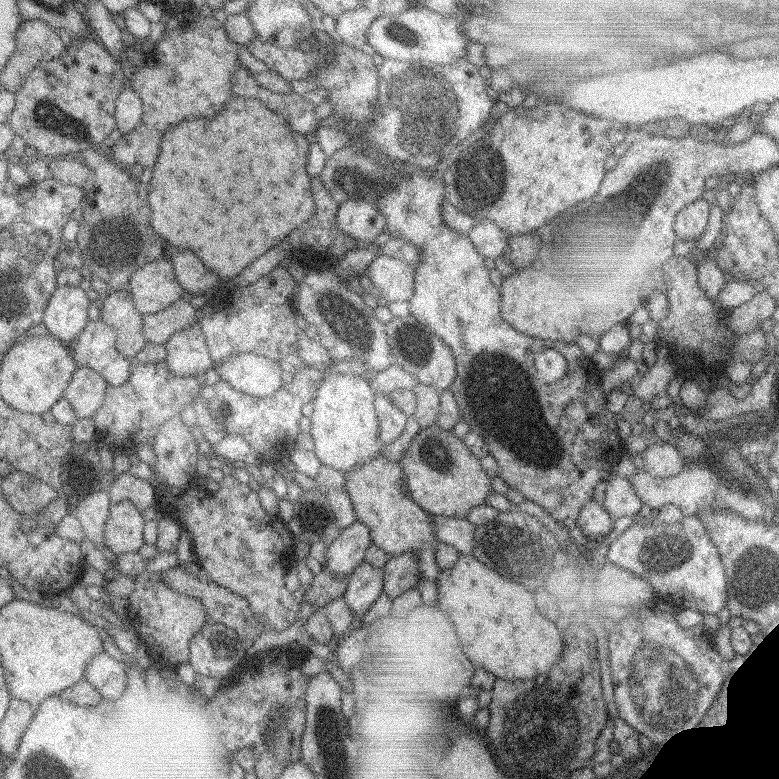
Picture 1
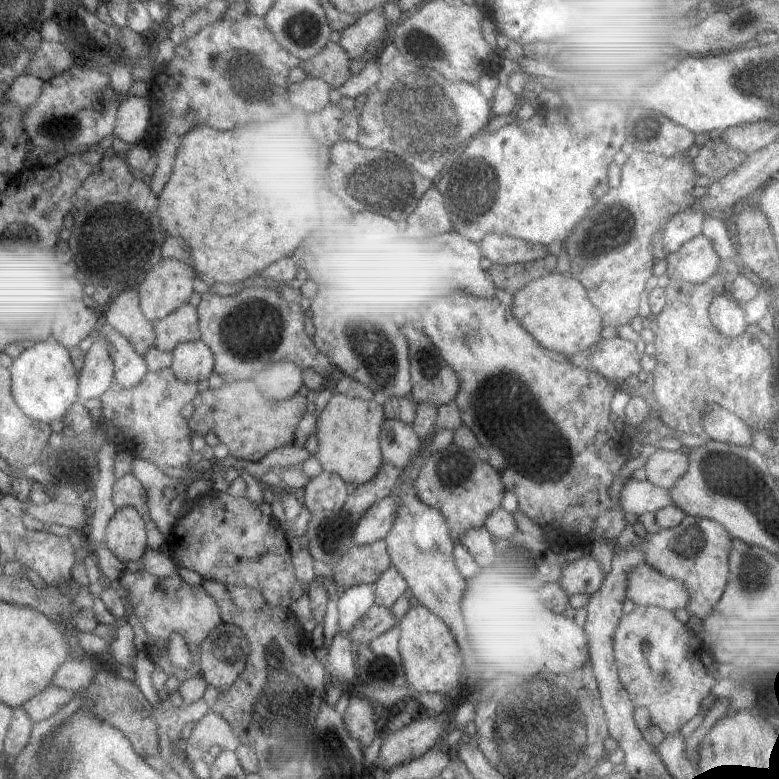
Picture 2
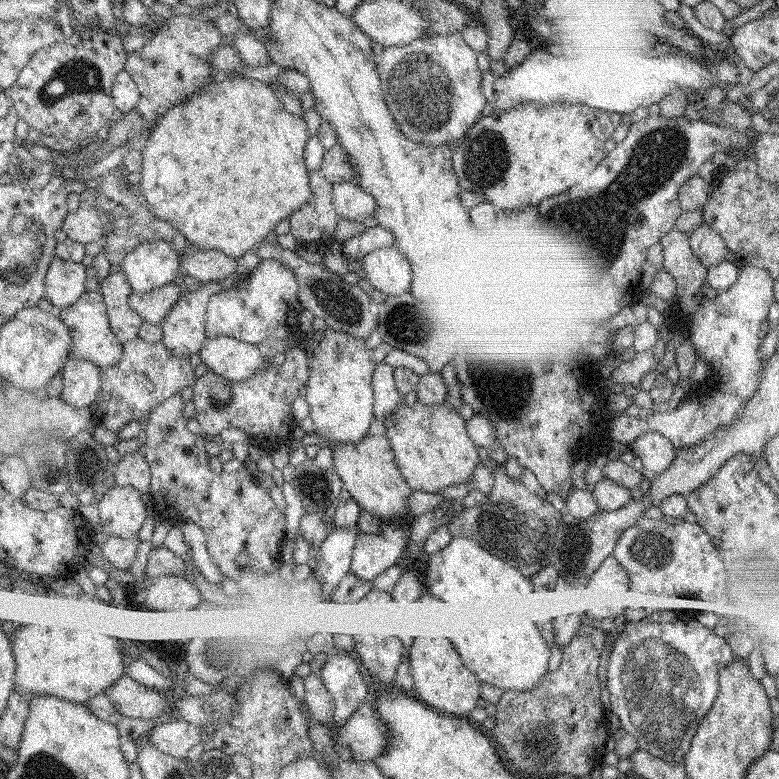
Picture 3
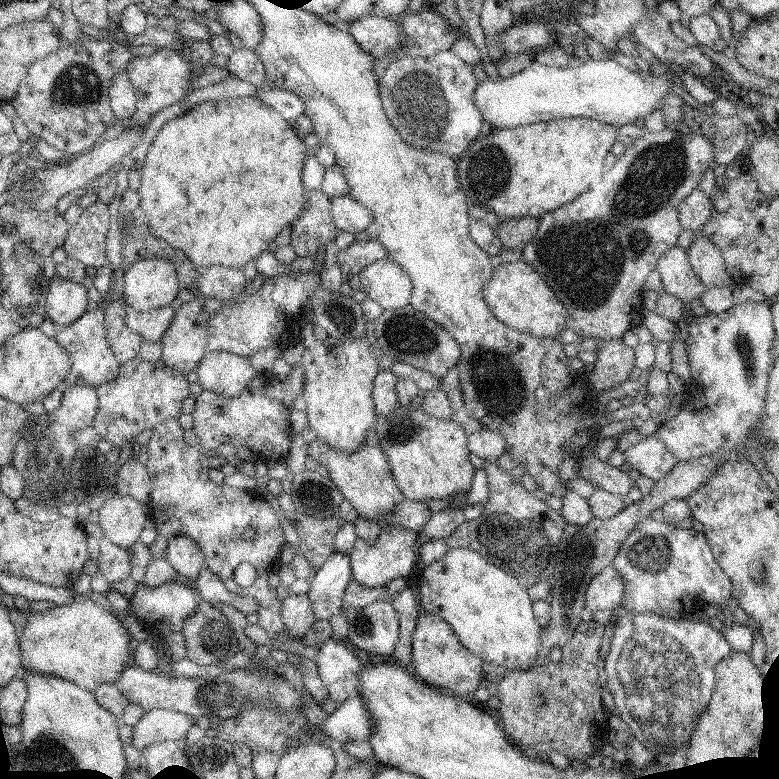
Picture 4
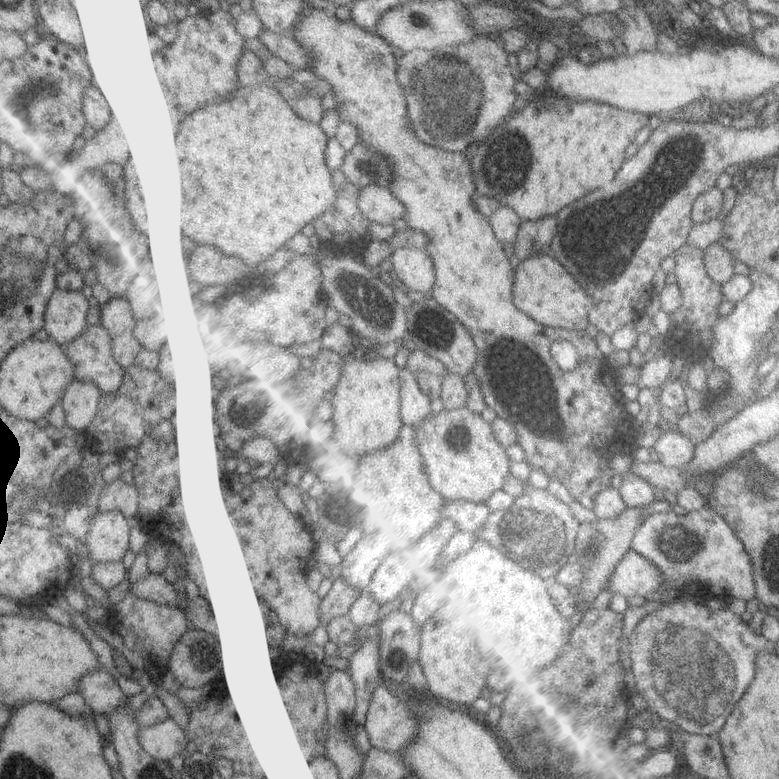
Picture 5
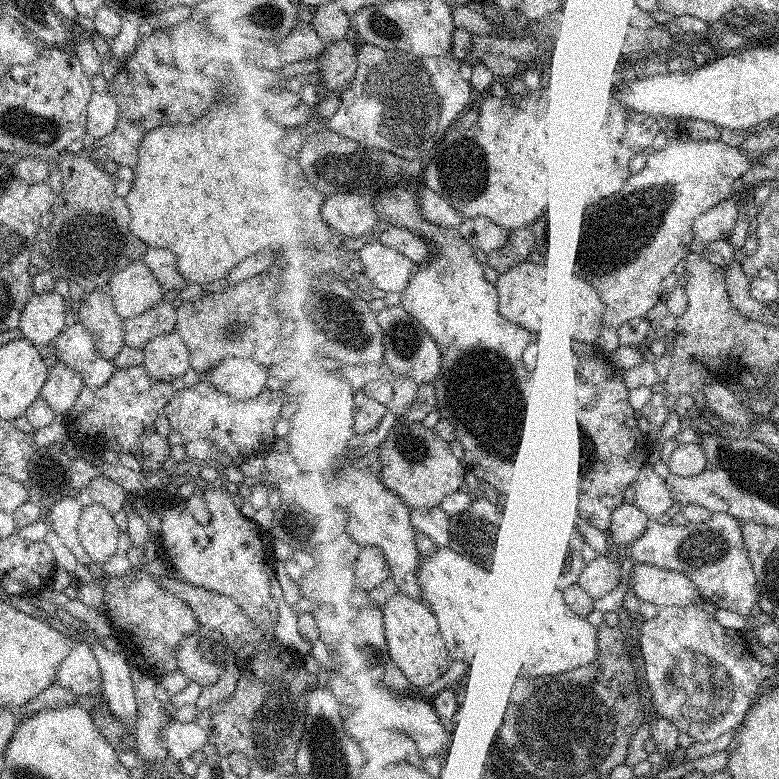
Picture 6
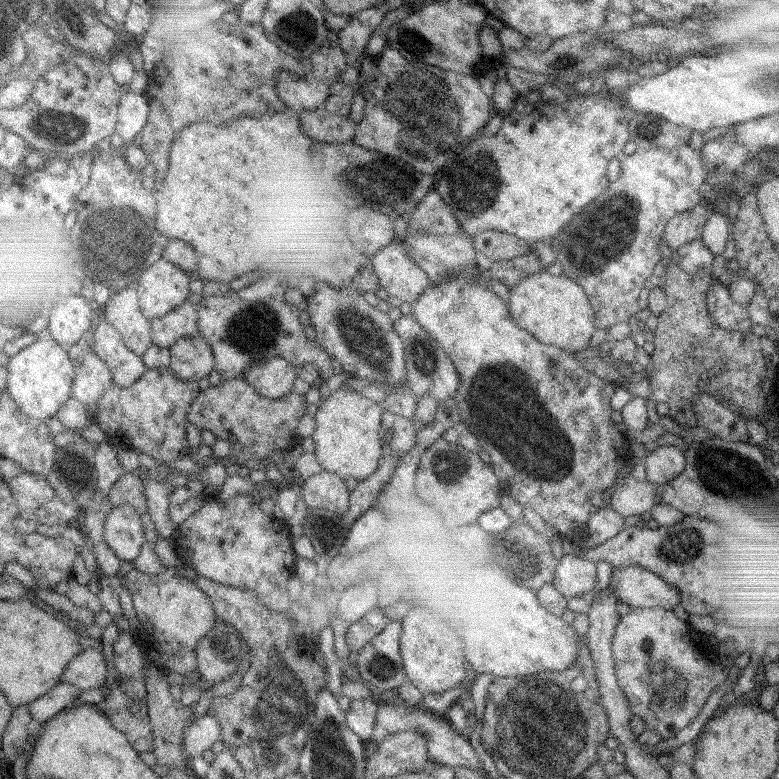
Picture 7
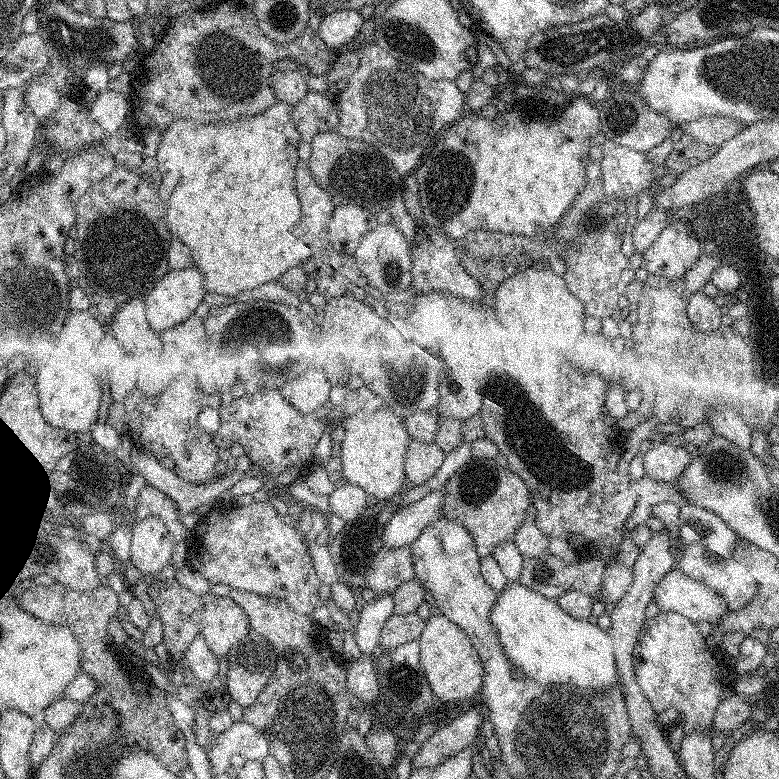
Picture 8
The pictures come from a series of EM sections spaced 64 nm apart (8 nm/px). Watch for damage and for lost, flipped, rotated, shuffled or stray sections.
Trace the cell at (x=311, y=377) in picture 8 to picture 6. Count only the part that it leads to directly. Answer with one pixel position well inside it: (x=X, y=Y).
(x=243, y=380)

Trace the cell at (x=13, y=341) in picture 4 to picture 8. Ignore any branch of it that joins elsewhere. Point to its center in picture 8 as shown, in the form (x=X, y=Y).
(x=69, y=387)

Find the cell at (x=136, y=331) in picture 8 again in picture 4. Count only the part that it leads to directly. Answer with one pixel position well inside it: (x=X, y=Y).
(x=125, y=344)

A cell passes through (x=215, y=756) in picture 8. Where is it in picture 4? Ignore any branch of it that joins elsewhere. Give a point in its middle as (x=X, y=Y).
(x=155, y=727)

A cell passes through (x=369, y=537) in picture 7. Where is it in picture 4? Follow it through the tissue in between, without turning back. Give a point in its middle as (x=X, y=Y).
(x=325, y=592)

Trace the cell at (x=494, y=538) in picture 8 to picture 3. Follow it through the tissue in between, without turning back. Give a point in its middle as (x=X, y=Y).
(x=430, y=443)

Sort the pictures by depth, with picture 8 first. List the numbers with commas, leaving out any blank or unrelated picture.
8, 2, 7, 6, 1, 5, 3, 4

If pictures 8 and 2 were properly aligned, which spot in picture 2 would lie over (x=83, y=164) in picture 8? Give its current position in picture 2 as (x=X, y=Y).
(x=78, y=156)

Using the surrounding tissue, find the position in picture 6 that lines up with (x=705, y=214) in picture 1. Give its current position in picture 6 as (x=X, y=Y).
(x=732, y=212)

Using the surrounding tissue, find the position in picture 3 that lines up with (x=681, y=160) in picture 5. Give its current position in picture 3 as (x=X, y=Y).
(x=662, y=155)

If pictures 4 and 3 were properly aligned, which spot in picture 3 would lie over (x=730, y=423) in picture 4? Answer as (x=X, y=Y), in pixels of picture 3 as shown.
(x=730, y=412)

